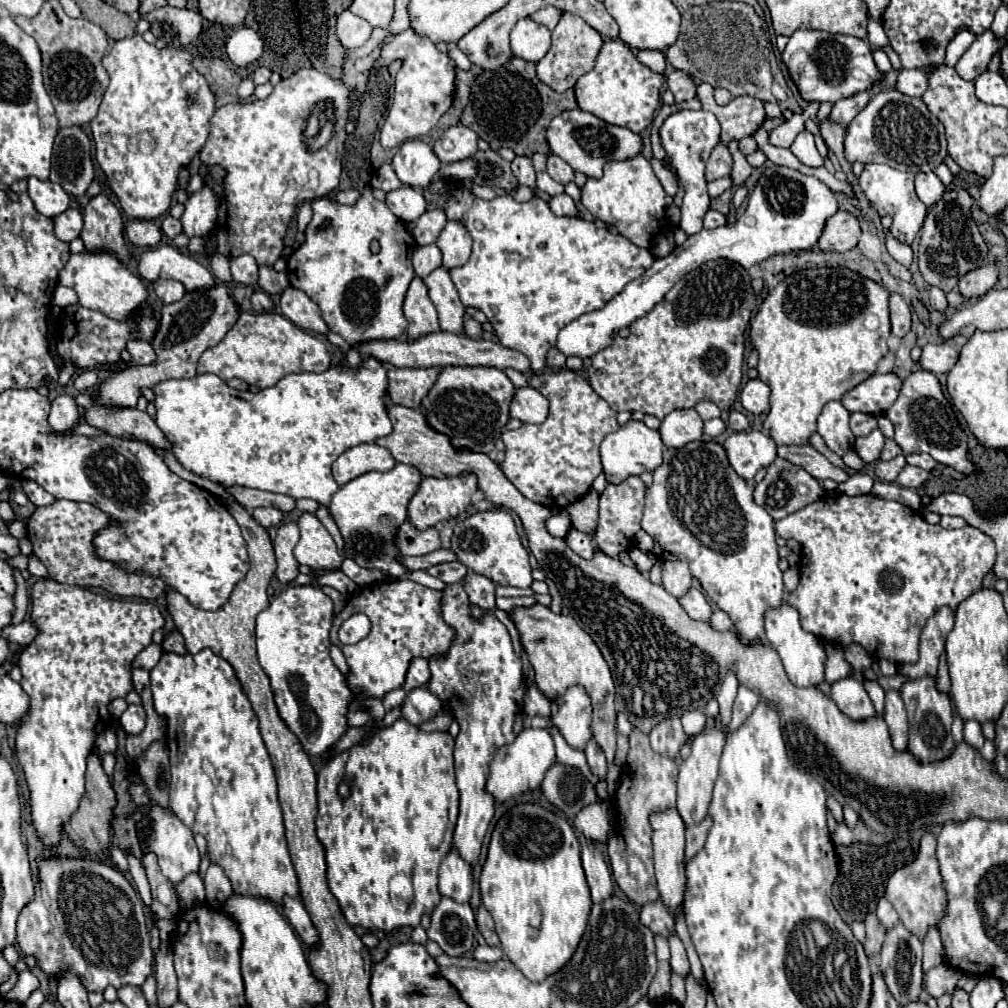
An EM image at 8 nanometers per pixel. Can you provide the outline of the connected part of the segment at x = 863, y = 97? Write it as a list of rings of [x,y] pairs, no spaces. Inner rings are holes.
[[[860,93],[860,95],[848,97],[848,99],[840,99],[840,101],[834,103],[834,107],[832,107],[828,119],[846,127],[846,125],[866,107],[868,101],[870,101],[868,93]]]

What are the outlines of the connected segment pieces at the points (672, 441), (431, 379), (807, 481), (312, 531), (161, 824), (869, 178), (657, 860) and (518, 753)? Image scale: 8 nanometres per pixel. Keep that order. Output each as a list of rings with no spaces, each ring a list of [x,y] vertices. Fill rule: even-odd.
[[[676,409],[664,417],[660,435],[666,447],[680,449],[686,443],[700,441],[704,435],[704,421],[694,409]]]
[[[418,367],[418,369],[390,369],[390,399],[396,405],[418,409],[422,399],[428,395],[436,383],[440,369],[436,367]]]
[[[780,457],[768,467],[766,477],[760,483],[756,483],[756,487],[754,487],[754,501],[760,507],[764,507],[774,521],[784,519],[786,515],[796,513],[798,509],[802,509],[808,503],[814,503],[816,499],[822,499],[822,497],[824,497],[824,489],[812,475],[808,475],[808,471],[804,471],[802,467],[792,467],[786,459],[780,459]]]
[[[304,513],[298,521],[300,541],[294,547],[294,557],[300,565],[308,565],[314,571],[340,569],[342,557],[326,527],[316,515]]]
[[[152,803],[150,813],[148,813],[148,825],[154,831],[150,837],[150,851],[154,851],[158,855],[158,865],[162,869],[162,873],[176,885],[178,881],[184,879],[184,875],[188,873],[196,873],[200,867],[200,853],[198,847],[194,843],[194,835],[192,831],[170,811],[170,809],[162,809],[156,807],[156,803]]]
[[[868,163],[862,171],[862,175],[858,177],[860,189],[866,195],[868,203],[880,213],[880,215],[890,215],[892,217],[892,235],[902,241],[912,245],[912,241],[916,239],[924,215],[926,215],[926,205],[918,199],[916,191],[914,191],[914,173],[904,173],[904,171],[896,171],[888,165],[880,165],[880,163]]]
[[[676,809],[664,811],[664,815],[652,815],[652,843],[654,843],[654,867],[656,867],[656,879],[658,879],[658,891],[668,907],[668,911],[674,915],[678,907],[684,903],[686,893],[686,867],[684,867],[684,823]]]
[[[524,727],[516,741],[510,745],[504,745],[502,749],[498,749],[498,753],[494,755],[494,761],[490,765],[490,777],[488,777],[488,791],[494,795],[494,799],[498,803],[512,799],[520,793],[526,791],[534,791],[536,787],[540,787],[548,767],[556,763],[556,751],[554,751],[554,741],[552,735],[546,729],[534,729],[534,727]]]

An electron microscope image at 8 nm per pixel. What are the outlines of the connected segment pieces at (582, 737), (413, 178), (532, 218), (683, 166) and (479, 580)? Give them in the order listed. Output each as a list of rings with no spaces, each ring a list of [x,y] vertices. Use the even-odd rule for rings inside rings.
[[[570,687],[566,695],[560,697],[558,713],[550,719],[572,749],[582,751],[592,737],[592,703],[582,687]]]
[[[412,139],[400,145],[398,153],[394,155],[392,167],[404,185],[414,189],[426,189],[440,169],[440,159],[436,159],[428,143]]]
[[[450,179],[448,187],[450,191],[444,203],[444,213],[456,221],[462,221],[474,239],[470,261],[450,271],[460,301],[466,307],[480,309],[492,323],[500,343],[528,355],[534,371],[542,371],[546,367],[546,353],[554,347],[556,335],[564,325],[584,313],[602,309],[656,259],[650,249],[636,247],[632,241],[610,229],[598,229],[592,221],[584,221],[580,217],[556,217],[550,211],[548,201],[542,197],[532,197],[526,203],[518,203],[512,195],[500,195],[492,201],[484,201],[466,189],[462,181]]]
[[[680,109],[676,113],[672,113],[660,127],[660,141],[662,147],[666,149],[666,155],[670,159],[670,163],[676,167],[680,181],[684,183],[684,203],[682,203],[682,221],[680,227],[688,233],[694,235],[696,231],[702,229],[702,219],[706,215],[706,211],[710,209],[710,197],[708,197],[708,181],[704,177],[704,169],[706,169],[706,161],[712,153],[712,149],[718,145],[720,141],[720,123],[716,119],[714,113],[710,111],[692,111],[692,109]]]
[[[470,573],[466,577],[466,593],[470,597],[470,603],[484,609],[484,611],[494,611],[496,607],[496,587],[494,583],[488,579],[488,577],[482,577],[482,575],[476,575],[476,573]]]

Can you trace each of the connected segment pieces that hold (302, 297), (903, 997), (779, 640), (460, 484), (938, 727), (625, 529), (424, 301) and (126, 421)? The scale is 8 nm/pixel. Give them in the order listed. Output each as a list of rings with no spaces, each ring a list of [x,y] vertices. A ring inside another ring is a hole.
[[[288,287],[282,295],[280,295],[280,309],[282,313],[294,321],[294,325],[326,335],[330,329],[322,319],[322,313],[318,309],[318,305],[314,301],[310,301],[310,297],[294,287]]]
[[[896,925],[886,931],[886,941],[884,941],[880,957],[882,957],[882,977],[886,981],[890,995],[898,1001],[898,1005],[904,1007],[908,1003],[918,1001],[918,997],[922,993],[922,979],[924,979],[920,939],[916,935],[912,935],[904,925]]]
[[[786,601],[782,603],[780,609],[768,611],[768,615],[766,615],[766,639],[772,645],[772,649],[778,651],[778,655],[784,663],[784,669],[786,669],[788,677],[792,679],[792,683],[796,683],[798,687],[816,687],[816,685],[824,683],[824,661],[826,661],[824,645],[816,635],[806,633],[800,627],[798,611],[794,607],[790,607]]]
[[[472,473],[446,479],[424,477],[420,489],[416,491],[408,505],[408,521],[420,531],[432,527],[426,525],[428,523],[426,515],[436,513],[438,521],[448,521],[470,505],[470,497],[474,495],[476,489],[478,485]]]
[[[932,677],[906,681],[900,687],[900,697],[906,705],[908,723],[910,723],[908,751],[912,751],[912,755],[916,755],[918,759],[944,759],[944,755],[948,755],[948,751],[952,751],[954,747],[952,735],[950,735],[950,725],[952,725],[950,697],[936,689],[936,681]]]
[[[628,477],[620,485],[610,483],[604,489],[604,493],[600,495],[600,521],[598,521],[596,533],[584,535],[584,533],[576,531],[574,527],[570,527],[570,531],[566,535],[566,543],[572,547],[572,551],[576,551],[584,559],[590,559],[594,555],[596,547],[602,549],[610,557],[618,557],[620,551],[632,549],[634,535],[640,529],[640,519],[642,519],[642,509],[644,509],[644,493],[646,493],[646,487],[640,477]]]
[[[414,277],[414,281],[408,287],[406,299],[404,299],[404,317],[408,319],[408,337],[418,339],[428,333],[440,331],[436,309],[428,297],[428,289],[420,277]]]
[[[80,393],[74,401],[80,409],[84,409],[84,421],[90,423],[92,427],[100,427],[114,437],[122,437],[122,439],[134,437],[152,447],[170,449],[170,443],[164,439],[164,433],[156,427],[156,423],[148,413],[138,409],[100,407],[94,405],[92,397],[86,393]]]

